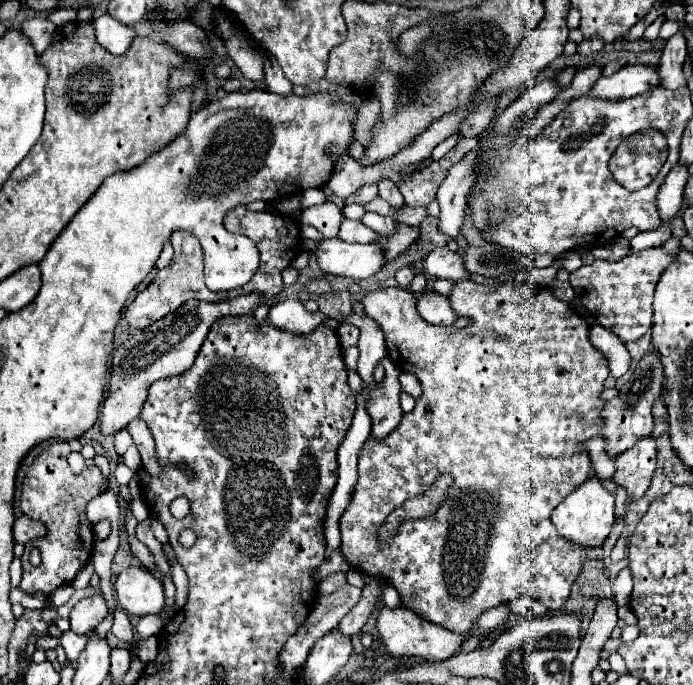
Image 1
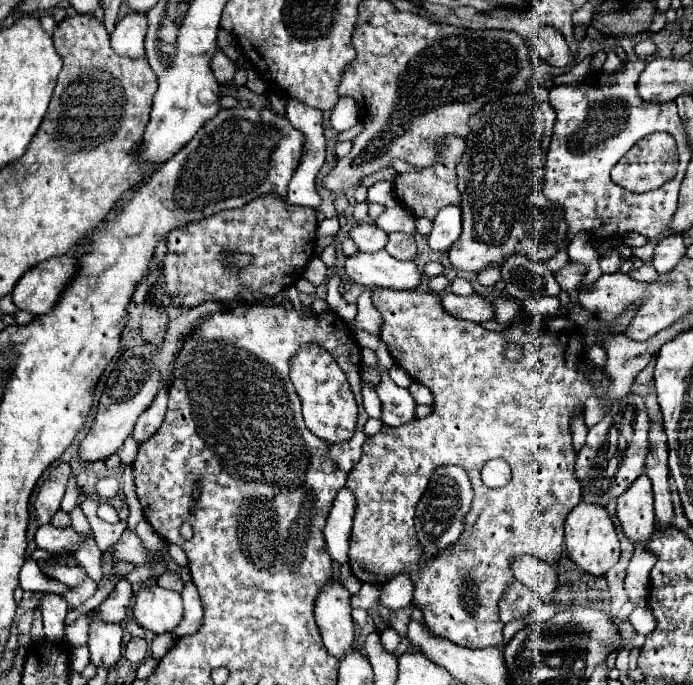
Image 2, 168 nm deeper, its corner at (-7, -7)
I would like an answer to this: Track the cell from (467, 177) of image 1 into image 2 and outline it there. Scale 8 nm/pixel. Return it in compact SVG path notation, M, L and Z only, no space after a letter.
M460 205L442 207L434 219L434 229L428 235L428 245L434 251L448 251L462 231L462 211Z

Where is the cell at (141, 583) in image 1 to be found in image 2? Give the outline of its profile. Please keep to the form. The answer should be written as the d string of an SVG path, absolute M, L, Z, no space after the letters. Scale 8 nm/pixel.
M146 583L134 593L134 619L152 633L168 633L182 619L182 597L156 583Z

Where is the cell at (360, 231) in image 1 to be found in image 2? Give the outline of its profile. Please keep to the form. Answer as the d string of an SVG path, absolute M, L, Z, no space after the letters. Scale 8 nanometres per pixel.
M374 223L354 225L350 229L350 237L358 245L358 251L368 251L368 253L384 249L384 245L388 241L388 235L380 227L376 227Z

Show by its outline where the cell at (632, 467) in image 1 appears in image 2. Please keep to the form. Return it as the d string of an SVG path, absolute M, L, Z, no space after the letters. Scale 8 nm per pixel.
M646 473L640 475L640 479L636 479L636 483L632 483L632 487L624 491L624 495L620 495L616 515L632 543L640 541L644 545L650 539L656 521L652 481Z

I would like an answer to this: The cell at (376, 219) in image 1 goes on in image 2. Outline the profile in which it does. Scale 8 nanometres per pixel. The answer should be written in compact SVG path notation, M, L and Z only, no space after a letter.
M388 233L386 251L396 259L412 259L416 255L414 237L406 233Z

